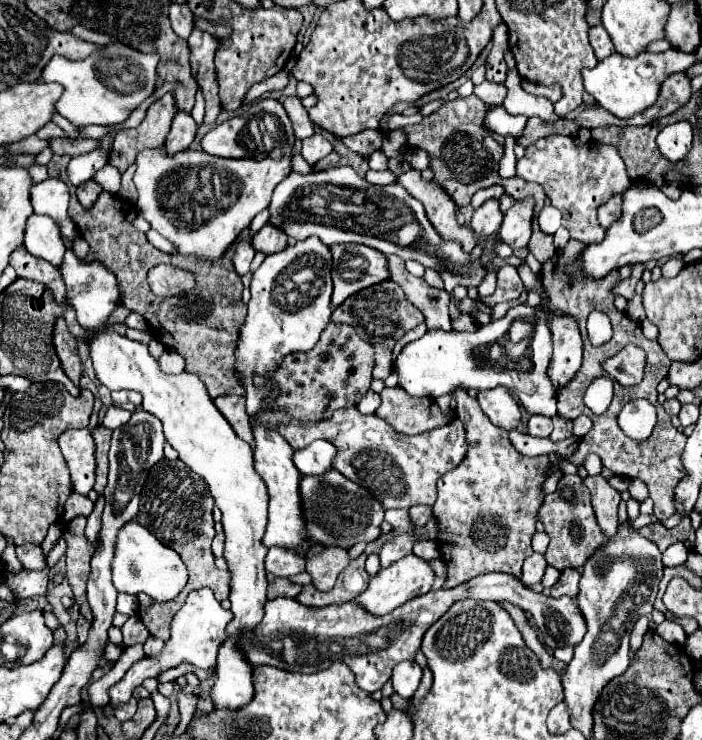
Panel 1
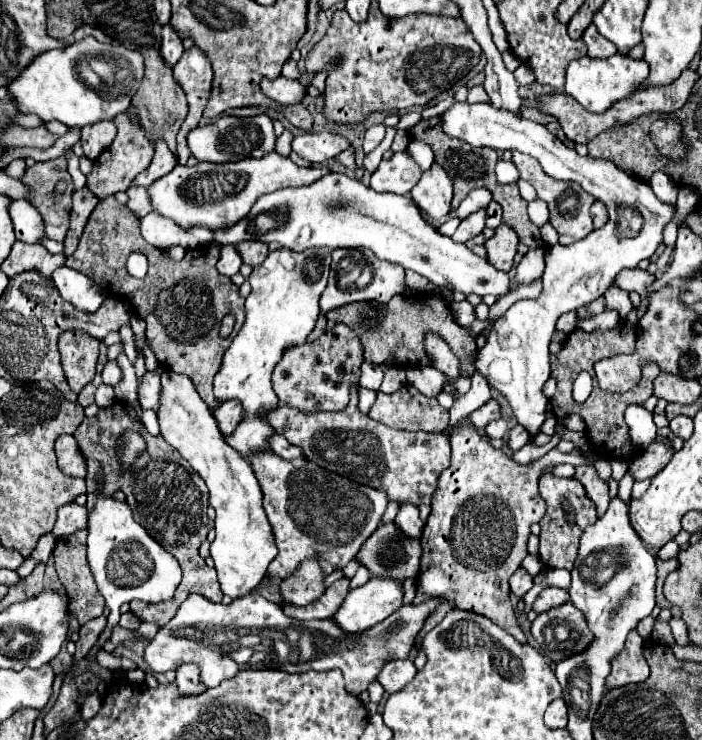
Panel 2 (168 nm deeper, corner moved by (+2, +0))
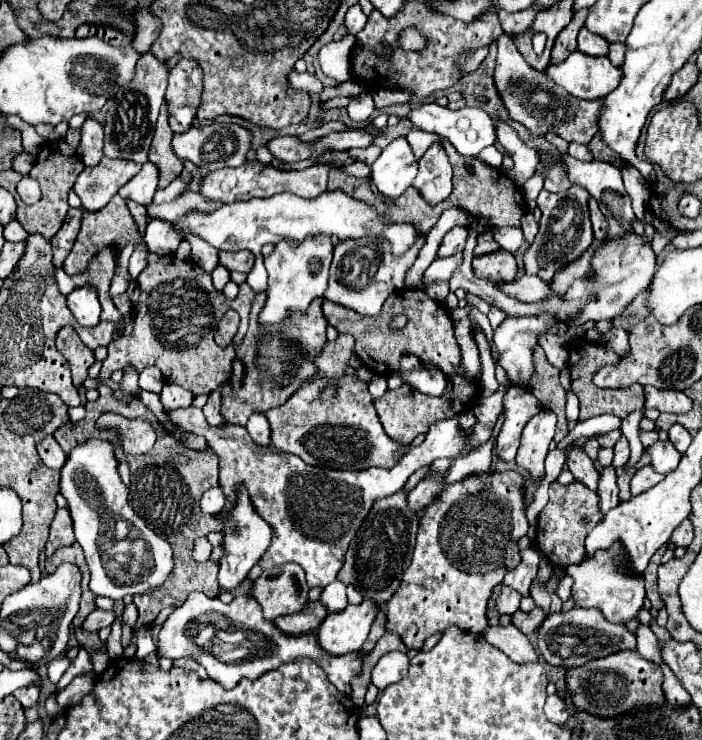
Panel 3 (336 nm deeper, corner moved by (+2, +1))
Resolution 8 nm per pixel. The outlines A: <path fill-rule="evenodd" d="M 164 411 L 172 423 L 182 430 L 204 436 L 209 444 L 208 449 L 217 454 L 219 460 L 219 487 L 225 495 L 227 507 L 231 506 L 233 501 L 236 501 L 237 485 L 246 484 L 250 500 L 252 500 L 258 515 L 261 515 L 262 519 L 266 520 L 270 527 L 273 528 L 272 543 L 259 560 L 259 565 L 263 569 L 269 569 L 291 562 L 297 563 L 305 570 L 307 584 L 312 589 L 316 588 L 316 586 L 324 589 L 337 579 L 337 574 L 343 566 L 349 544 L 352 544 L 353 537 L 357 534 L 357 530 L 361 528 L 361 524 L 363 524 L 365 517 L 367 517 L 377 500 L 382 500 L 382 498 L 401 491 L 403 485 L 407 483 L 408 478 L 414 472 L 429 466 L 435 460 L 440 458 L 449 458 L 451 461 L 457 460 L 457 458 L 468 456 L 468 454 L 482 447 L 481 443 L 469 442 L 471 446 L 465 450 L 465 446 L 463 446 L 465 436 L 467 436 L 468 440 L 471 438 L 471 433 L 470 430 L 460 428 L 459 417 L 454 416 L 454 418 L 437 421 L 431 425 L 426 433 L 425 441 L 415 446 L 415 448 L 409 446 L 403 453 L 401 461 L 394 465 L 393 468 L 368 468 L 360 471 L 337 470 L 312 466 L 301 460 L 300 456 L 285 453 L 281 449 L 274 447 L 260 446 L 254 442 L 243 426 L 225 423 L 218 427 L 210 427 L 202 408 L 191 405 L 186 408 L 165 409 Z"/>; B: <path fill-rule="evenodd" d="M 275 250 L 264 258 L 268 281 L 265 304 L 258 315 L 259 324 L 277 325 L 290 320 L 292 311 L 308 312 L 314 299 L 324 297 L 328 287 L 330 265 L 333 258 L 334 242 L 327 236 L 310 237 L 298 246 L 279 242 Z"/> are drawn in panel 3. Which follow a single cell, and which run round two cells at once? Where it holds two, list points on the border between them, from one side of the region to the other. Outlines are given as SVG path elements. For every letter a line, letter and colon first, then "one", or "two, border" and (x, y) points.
A: one
B: one

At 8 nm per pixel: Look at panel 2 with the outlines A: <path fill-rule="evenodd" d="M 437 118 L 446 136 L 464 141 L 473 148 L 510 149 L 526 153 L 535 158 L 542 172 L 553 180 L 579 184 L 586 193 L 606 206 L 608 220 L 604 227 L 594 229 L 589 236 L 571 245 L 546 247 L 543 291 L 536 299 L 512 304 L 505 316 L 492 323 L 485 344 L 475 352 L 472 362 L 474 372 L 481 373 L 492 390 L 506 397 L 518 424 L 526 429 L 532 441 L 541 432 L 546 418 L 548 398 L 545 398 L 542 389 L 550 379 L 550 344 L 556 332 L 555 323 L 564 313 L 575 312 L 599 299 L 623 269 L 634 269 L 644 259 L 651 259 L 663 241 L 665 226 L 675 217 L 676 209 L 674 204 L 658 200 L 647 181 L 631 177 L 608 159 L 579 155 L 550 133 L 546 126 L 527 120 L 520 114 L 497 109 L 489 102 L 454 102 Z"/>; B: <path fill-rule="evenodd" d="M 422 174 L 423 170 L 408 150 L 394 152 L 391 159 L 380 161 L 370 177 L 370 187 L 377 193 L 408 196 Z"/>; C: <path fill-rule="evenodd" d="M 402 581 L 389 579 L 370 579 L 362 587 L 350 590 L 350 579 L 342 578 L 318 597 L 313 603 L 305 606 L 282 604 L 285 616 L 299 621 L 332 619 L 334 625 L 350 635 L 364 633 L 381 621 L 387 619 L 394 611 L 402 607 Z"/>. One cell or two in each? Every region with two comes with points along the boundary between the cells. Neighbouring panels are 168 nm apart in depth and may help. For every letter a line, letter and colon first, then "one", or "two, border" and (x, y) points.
A: one
B: one
C: two, border (350, 590), (332, 614), (332, 618)

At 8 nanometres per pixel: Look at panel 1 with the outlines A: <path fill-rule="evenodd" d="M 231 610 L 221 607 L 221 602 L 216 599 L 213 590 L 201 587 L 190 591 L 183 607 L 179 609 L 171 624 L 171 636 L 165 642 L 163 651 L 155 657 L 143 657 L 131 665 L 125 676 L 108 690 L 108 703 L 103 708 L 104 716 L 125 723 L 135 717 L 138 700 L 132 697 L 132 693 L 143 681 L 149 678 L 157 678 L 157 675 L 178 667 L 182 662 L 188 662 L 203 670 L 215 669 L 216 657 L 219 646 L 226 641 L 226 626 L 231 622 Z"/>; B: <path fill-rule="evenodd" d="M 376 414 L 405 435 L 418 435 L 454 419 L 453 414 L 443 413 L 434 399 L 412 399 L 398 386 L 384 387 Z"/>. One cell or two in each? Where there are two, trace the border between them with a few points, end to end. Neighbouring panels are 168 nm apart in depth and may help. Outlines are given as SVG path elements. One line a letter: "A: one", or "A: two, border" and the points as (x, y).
A: two, border (132, 697), (125, 704), (119, 706), (114, 711), (112, 717)
B: one

